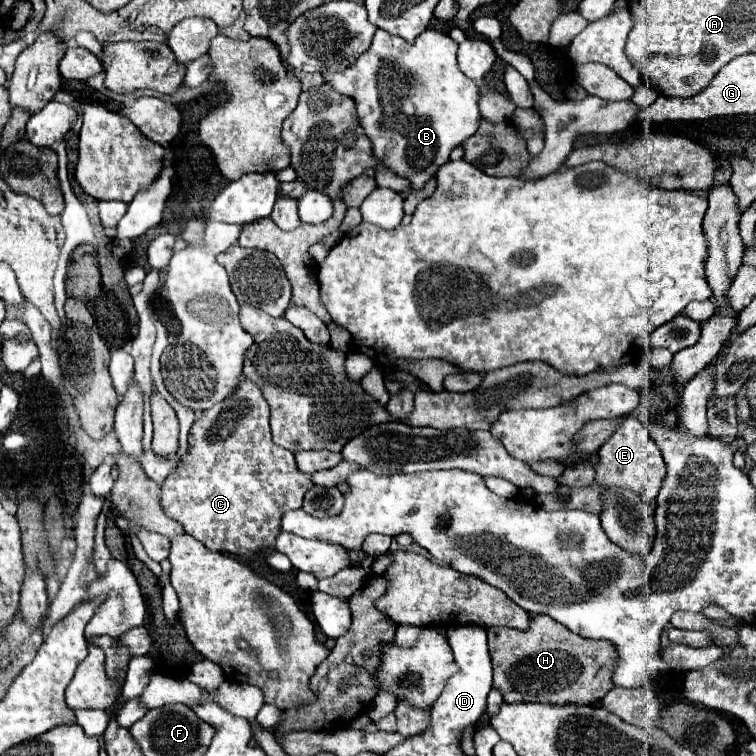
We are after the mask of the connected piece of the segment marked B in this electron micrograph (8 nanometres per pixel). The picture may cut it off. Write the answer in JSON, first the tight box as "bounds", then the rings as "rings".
{"bounds":[324,30,478,188],"rings":[[[378,30],[374,34],[372,48],[356,60],[356,66],[336,74],[324,74],[324,80],[340,94],[354,98],[360,124],[372,140],[372,148],[382,164],[392,168],[396,174],[410,178],[412,188],[422,188],[426,180],[430,180],[438,168],[448,162],[450,152],[478,130],[478,86],[456,66],[456,50],[458,44],[438,30],[422,32],[414,44]]]}

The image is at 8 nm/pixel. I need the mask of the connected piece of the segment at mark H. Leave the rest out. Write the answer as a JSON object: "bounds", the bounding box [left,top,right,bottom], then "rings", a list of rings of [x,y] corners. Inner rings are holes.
{"bounds":[488,616,616,706],"rings":[[[532,616],[528,630],[490,628],[488,646],[494,666],[492,688],[502,692],[506,704],[540,702],[554,706],[592,706],[612,690],[612,666],[616,660],[612,644],[580,638],[548,616]]]}

